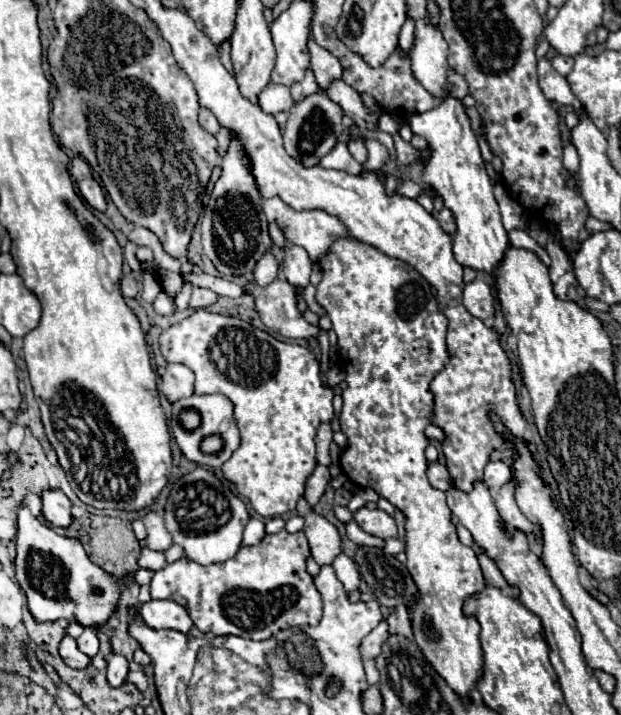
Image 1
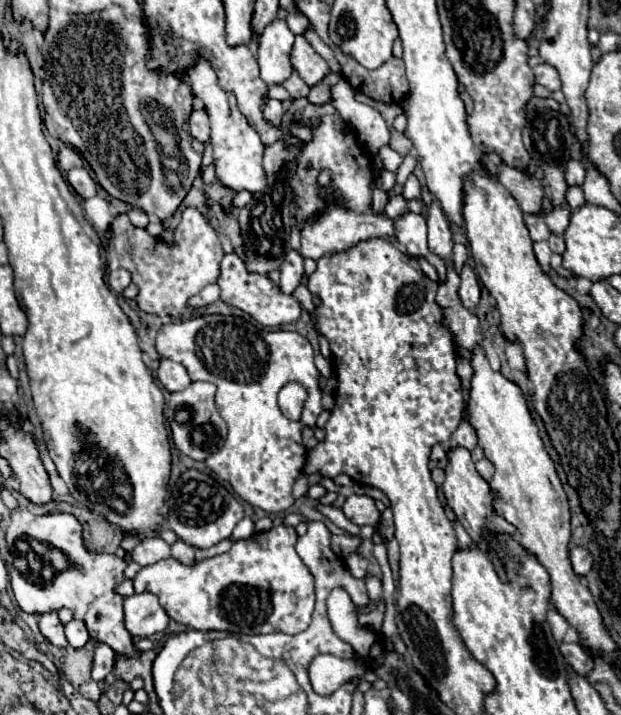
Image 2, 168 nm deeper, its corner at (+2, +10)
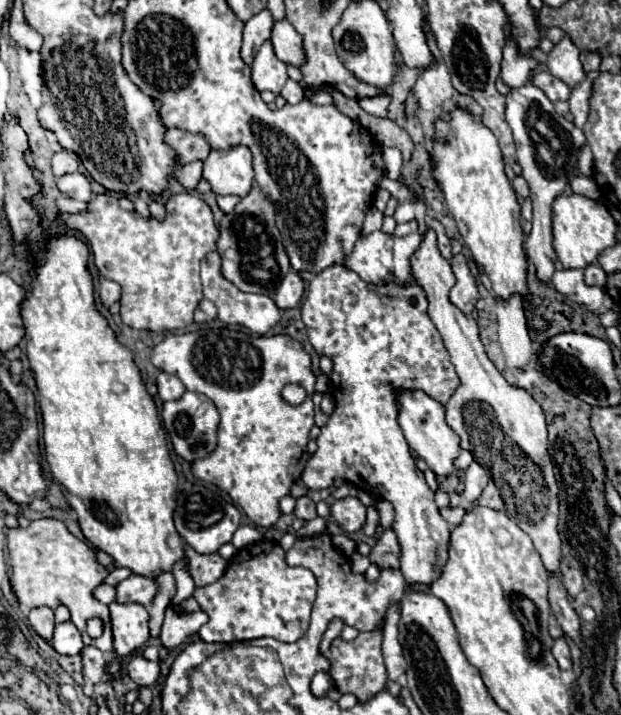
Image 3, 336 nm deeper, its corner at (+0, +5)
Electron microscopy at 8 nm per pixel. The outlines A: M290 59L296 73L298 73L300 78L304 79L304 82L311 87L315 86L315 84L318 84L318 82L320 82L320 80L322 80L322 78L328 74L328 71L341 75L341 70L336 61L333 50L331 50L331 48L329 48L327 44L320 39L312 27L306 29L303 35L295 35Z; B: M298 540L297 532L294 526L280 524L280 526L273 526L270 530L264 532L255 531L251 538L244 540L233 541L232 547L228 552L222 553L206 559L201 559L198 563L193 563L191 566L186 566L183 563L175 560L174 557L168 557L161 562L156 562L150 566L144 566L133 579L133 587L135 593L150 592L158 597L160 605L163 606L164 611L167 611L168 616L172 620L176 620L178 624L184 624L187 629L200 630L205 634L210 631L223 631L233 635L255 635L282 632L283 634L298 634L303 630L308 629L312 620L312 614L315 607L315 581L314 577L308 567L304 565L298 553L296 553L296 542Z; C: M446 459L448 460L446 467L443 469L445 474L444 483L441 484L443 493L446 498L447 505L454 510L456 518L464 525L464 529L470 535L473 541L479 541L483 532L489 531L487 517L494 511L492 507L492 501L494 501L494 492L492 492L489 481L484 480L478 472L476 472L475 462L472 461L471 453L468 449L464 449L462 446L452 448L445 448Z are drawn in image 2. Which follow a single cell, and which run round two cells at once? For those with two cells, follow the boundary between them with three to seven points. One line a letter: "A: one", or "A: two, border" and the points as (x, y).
A: two, border (303, 35), (305, 40), (327, 63), (329, 70)
B: one
C: one

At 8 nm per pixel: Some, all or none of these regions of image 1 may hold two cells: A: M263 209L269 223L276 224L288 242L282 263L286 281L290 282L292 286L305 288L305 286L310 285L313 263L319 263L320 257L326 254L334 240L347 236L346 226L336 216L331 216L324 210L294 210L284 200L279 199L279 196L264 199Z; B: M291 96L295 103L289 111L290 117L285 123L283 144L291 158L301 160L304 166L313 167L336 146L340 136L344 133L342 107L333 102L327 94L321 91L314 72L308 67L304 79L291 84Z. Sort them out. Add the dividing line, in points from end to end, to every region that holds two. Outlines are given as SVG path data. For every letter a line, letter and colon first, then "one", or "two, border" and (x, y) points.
A: two, border (288, 245), (297, 244), (302, 247), (312, 263)
B: two, border (321, 91), (315, 91), (295, 102)

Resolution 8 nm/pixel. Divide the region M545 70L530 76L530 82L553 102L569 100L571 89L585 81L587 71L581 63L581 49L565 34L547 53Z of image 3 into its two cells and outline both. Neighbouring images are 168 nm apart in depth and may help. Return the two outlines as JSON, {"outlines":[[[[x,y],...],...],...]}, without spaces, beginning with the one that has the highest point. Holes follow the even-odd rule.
{"outlines":[[[[568,34],[555,43],[552,51],[547,53],[544,66],[550,74],[566,83],[570,90],[585,81],[587,76],[587,71],[584,71],[581,63],[581,49],[568,37]]],[[[546,69],[537,75],[530,76],[530,82],[547,95],[553,102],[569,100],[571,90],[558,77],[550,74]]]]}

